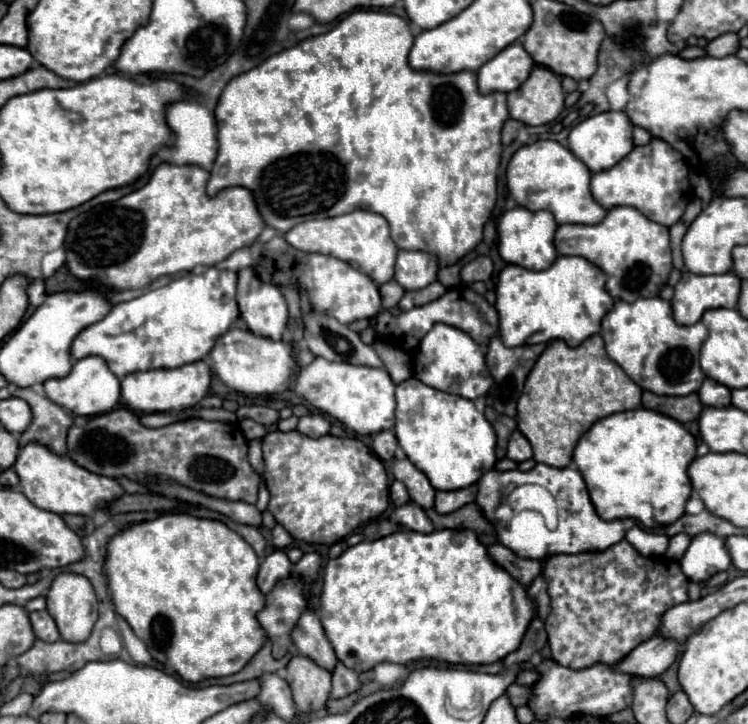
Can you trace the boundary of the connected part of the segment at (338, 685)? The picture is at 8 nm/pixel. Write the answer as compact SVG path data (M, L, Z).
M338 663L332 673L332 699L342 699L358 689L360 689L358 673L344 667L342 663Z

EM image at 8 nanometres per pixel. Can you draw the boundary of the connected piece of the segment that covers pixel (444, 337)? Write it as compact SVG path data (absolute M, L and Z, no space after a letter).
M436 323L420 341L420 347L414 355L414 375L434 389L462 395L464 399L476 399L488 393L494 383L490 373L486 373L484 353L480 351L480 345L474 343L464 331L446 323Z

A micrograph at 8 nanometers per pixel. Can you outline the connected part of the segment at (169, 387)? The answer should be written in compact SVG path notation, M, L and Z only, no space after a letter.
M194 361L176 369L152 369L152 371L136 371L126 375L120 381L120 397L124 403L138 413L168 413L168 411L184 411L194 407L204 399L210 387L210 367L204 361Z

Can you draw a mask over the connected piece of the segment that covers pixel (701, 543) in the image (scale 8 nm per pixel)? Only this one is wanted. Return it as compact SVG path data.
M696 535L678 565L690 581L700 583L714 573L726 571L730 567L730 555L726 555L724 539L718 539L718 535Z

